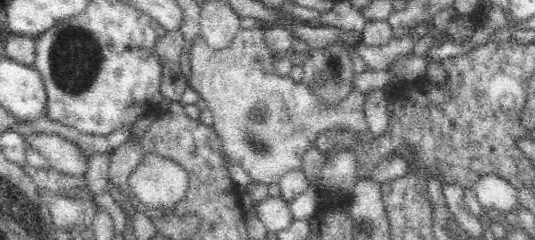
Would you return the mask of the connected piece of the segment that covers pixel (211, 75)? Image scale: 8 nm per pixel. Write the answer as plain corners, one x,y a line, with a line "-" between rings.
241,28
233,45
221,51
209,48
197,37
191,53
193,89
213,114
212,127
226,157
252,181
269,186
289,171
304,170
306,151
322,134
340,129
351,129
352,133
368,130
363,91
355,87
335,110
321,110
314,90
276,73
272,57
261,28

